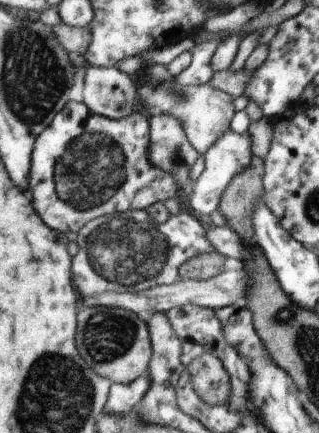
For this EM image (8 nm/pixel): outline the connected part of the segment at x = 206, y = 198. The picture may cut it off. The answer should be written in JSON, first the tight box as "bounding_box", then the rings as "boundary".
{"bounding_box":[189,130,252,216],"boundary":[[[230,130],[226,131],[204,155],[205,170],[193,187],[193,194],[189,196],[189,204],[193,212],[197,216],[210,216],[218,208],[221,196],[232,180],[232,176],[241,173],[250,164],[252,157],[252,147],[248,134],[243,136]]]}

